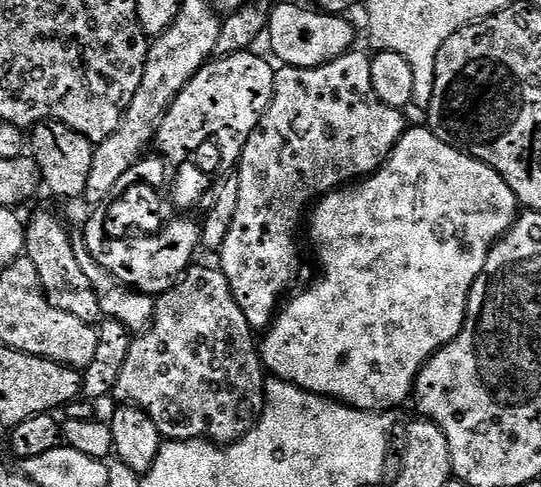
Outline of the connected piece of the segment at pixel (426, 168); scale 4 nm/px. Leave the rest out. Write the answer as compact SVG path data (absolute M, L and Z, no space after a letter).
M411 127L402 133L400 142L391 150L385 164L374 175L365 177L361 183L354 182L328 192L313 205L314 217L310 220L310 240L314 243L314 252L318 255L318 264L322 267L322 273L311 288L304 289L299 296L291 295L279 307L274 323L265 329L263 336L266 337L263 340L261 337L262 367L271 377L287 380L306 392L315 392L318 396L341 401L352 408L359 408L361 412L385 413L387 410L394 410L390 408L398 408L405 400L407 403L411 399L414 379L418 377L418 371L422 369L423 364L445 344L452 342L456 334L460 334L466 321L466 307L472 286L484 270L488 254L518 219L520 205L512 194L508 182L504 182L504 178L500 178L496 170L492 170L463 149L453 148L451 144L440 142L440 138L430 133L429 127L421 127Z

